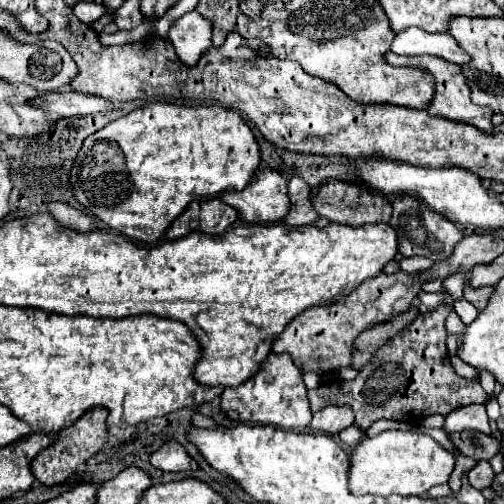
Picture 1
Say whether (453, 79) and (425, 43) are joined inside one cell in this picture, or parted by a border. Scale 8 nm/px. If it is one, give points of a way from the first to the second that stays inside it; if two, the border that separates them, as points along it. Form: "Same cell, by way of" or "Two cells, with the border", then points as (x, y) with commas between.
Two cells, with the border (391, 52), (401, 56), (427, 55), (442, 57), (446, 61), (451, 61), (461, 66)

